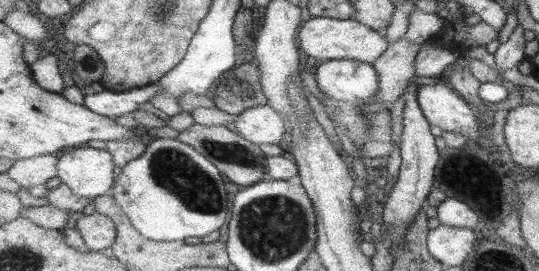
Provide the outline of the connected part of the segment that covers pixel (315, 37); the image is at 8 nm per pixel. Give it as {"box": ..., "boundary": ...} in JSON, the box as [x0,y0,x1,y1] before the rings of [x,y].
{"box":[298,17,390,63],"boundary":[[[330,17],[311,18],[304,22],[298,35],[300,49],[318,61],[352,59],[362,63],[376,63],[390,47],[385,35],[355,20],[336,20]]]}

